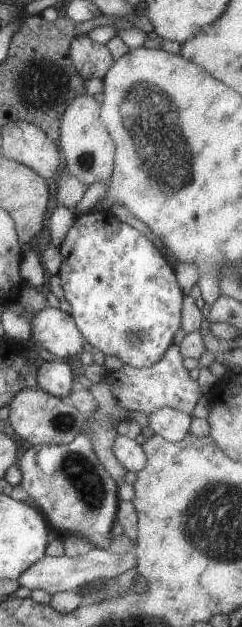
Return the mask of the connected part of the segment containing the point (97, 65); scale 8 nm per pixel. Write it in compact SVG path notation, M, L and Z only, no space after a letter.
M87 33L77 35L68 50L72 65L85 81L87 79L102 80L105 71L113 62L109 49L93 42Z

